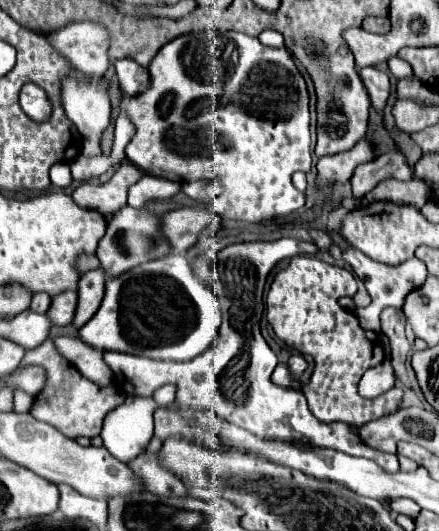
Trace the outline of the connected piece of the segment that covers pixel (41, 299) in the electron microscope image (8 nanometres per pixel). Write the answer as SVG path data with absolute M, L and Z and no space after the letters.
M38 292L38 294L34 294L34 298L32 298L30 310L32 310L32 312L48 312L50 304L52 304L52 296L46 294L46 292Z

